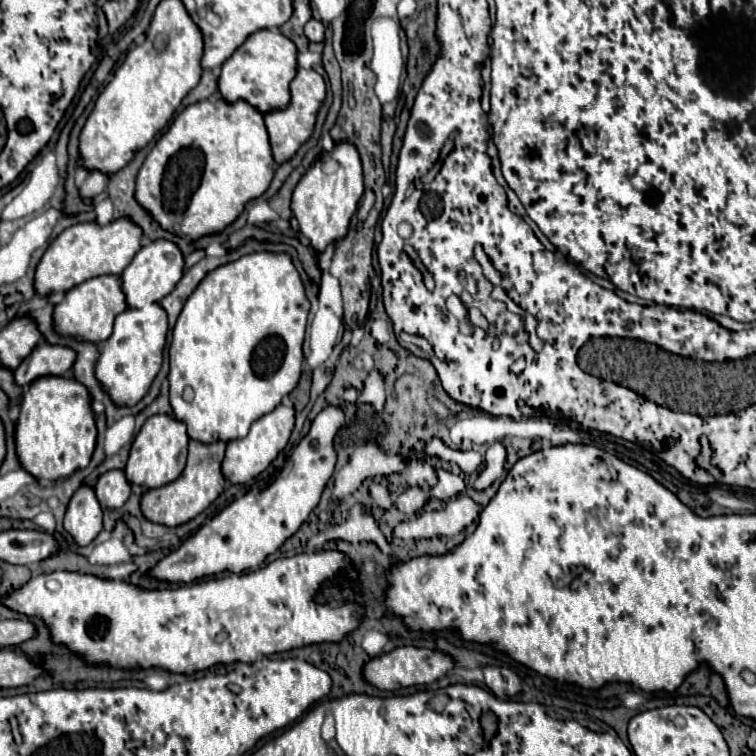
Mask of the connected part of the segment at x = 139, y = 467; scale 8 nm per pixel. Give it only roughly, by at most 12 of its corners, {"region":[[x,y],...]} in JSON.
{"region":[[147,418],[125,466],[127,480],[159,488],[185,468],[185,422]]}

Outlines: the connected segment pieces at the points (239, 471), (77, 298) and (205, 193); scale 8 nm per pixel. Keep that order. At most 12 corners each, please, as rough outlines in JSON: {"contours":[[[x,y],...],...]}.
{"contours":[[[281,402],[227,442],[225,478],[261,474],[287,446],[295,408]],[[95,276],[55,306],[61,334],[99,344],[127,310],[121,276]],[[207,98],[139,170],[161,228],[217,234],[269,188],[263,114]]]}

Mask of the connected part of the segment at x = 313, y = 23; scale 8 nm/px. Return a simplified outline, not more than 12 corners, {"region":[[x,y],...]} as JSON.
{"region":[[311,18],[305,24],[305,36],[311,42],[323,42],[325,28]]}

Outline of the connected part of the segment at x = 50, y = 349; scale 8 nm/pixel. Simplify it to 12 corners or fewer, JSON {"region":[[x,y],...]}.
{"region":[[43,340],[15,370],[25,386],[67,374],[77,360],[69,346]]}

